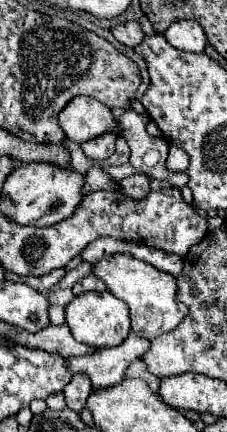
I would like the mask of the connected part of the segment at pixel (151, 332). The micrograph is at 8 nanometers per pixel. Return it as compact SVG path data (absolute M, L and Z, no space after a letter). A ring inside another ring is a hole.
M124 254L106 256L100 262L96 262L94 274L100 280L104 280L104 284L116 298L120 298L128 304L132 332L146 340L154 340L156 336L170 332L188 314L188 308L178 300L176 278L154 266L148 266L148 262L144 262L144 260L138 260L134 256L124 256Z

